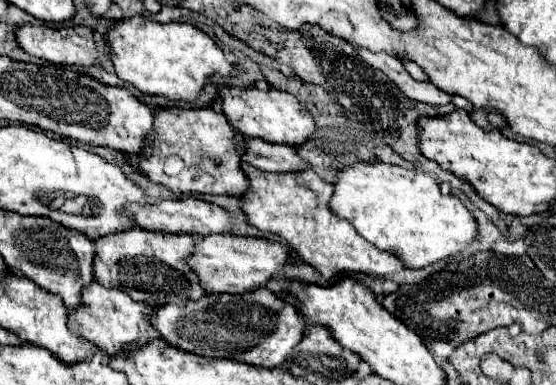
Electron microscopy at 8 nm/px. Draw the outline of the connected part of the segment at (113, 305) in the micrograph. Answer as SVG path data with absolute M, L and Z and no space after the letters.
M91 282L87 288L83 288L81 306L69 314L69 328L87 342L105 350L107 354L129 352L131 348L137 348L147 340L161 338L157 330L149 324L147 312L149 312L147 304L131 300L131 296L127 296L125 292L115 288L103 288L101 284Z

